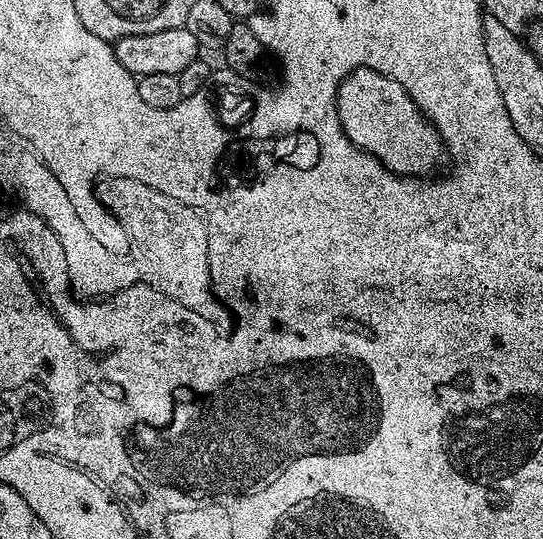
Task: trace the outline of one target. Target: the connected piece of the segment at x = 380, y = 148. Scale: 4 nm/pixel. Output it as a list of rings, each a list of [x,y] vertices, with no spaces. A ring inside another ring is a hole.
[[[369,66],[357,68],[341,81],[337,88],[336,113],[341,127],[369,125],[365,139],[367,153],[379,159],[392,173],[425,179],[434,172],[432,169],[440,163],[441,157],[443,161],[441,134],[432,121],[423,116],[413,97],[397,80]],[[373,125],[377,125],[377,133],[373,131]],[[385,137],[393,137],[395,141],[387,141]]]

